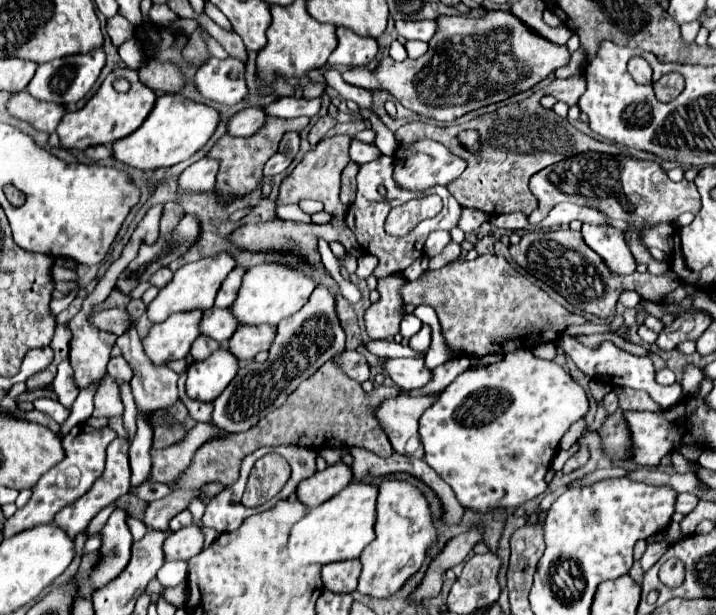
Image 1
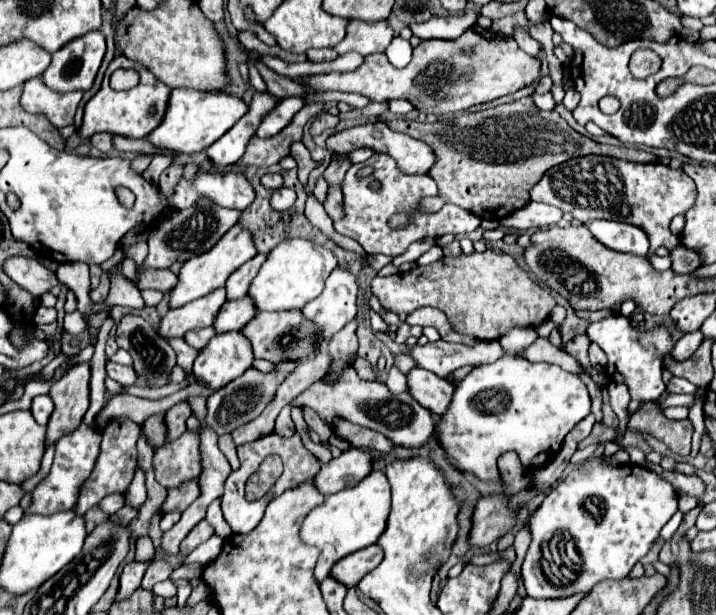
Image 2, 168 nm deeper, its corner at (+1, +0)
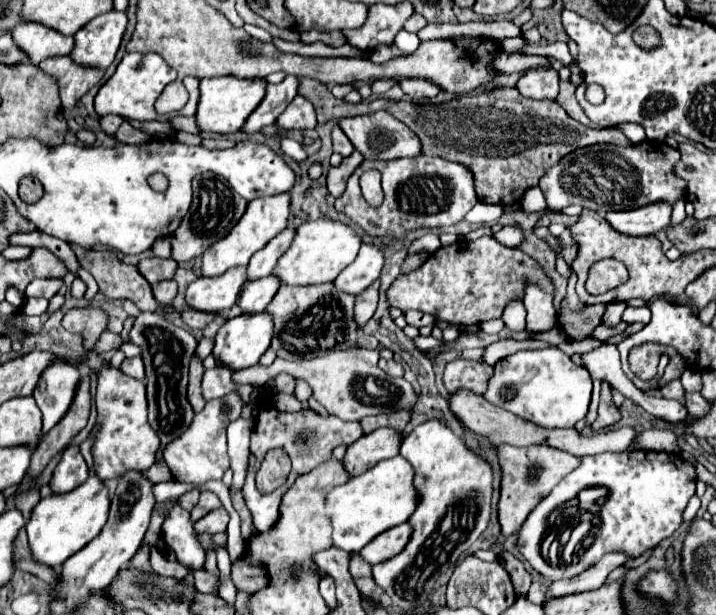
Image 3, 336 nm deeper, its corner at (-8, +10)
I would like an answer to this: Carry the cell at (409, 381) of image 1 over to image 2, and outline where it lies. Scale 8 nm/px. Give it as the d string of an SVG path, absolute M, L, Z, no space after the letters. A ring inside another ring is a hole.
M413 367L407 373L407 391L423 407L431 409L435 415L441 415L447 409L455 387L427 369Z

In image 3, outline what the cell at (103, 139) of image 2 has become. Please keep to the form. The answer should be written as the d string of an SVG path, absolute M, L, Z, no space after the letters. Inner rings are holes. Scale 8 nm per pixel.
M104 115L102 119L100 119L100 123L102 123L102 131L106 133L106 135L114 135L116 133L116 129L122 125L122 117L120 115Z

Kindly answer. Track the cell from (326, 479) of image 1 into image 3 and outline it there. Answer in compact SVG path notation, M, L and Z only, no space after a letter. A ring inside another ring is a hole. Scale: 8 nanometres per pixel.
M380 427L368 435L362 435L356 443L352 443L344 457L344 467L350 475L360 475L374 467L378 461L396 457L400 453L400 445L404 441L404 433Z

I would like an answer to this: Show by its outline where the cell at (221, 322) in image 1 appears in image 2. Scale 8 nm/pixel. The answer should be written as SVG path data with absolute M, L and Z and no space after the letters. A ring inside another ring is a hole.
M249 297L235 299L235 301L225 301L223 307L219 309L215 317L215 331L217 333L229 333L229 331L239 331L247 325L247 321L255 315L255 305Z

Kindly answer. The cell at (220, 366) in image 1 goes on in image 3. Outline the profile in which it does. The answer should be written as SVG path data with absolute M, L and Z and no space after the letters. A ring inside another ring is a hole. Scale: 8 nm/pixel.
M242 313L228 319L216 333L216 347L212 351L214 359L232 371L246 369L258 363L262 353L270 347L272 339L272 315L262 313Z

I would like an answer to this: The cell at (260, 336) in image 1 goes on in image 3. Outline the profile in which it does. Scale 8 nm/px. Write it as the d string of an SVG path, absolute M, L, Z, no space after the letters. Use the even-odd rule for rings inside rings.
M332 281L324 285L304 287L282 285L266 311L274 317L272 349L278 357L286 361L318 357L320 353L332 351L336 343L340 349L378 349L378 341L374 337L364 335L358 323L354 321L354 297L350 293L340 293Z

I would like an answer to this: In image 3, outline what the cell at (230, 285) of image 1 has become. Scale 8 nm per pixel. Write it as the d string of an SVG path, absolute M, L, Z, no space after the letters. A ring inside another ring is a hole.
M288 227L282 233L278 233L272 241L268 241L268 245L264 249L260 249L260 253L254 253L248 263L248 279L254 281L260 277L268 277L274 271L276 261L290 247L294 235L296 235L296 229Z

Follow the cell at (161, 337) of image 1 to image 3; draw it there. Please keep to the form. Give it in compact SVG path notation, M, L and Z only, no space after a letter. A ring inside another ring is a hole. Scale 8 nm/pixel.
M246 267L228 269L228 273L222 273L220 277L198 277L186 289L186 303L198 311L220 313L236 303L246 281Z

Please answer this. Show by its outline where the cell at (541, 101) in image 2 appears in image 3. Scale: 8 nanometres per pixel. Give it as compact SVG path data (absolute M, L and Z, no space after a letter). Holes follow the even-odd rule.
M528 69L516 83L520 95L528 99L556 99L558 95L558 73L554 69Z

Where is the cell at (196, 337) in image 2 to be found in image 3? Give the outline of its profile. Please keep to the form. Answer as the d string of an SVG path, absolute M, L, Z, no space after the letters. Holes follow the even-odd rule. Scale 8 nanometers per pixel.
M182 309L180 311L180 317L182 321L188 325L188 327L194 327L194 329L204 329L210 321L212 321L212 313L204 313L204 311L196 311L196 309Z

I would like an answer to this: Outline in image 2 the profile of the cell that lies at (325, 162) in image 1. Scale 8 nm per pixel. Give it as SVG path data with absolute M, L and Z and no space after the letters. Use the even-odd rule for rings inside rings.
M381 121L371 123L371 125L359 125L359 127L345 129L345 131L335 133L327 139L327 149L331 153L347 153L349 147L375 147L377 151L391 155L397 161L397 167L407 175L427 175L431 171L433 163L435 163L435 155L433 155L431 147L427 147L427 143L417 141L417 139L405 135L405 133L393 131Z

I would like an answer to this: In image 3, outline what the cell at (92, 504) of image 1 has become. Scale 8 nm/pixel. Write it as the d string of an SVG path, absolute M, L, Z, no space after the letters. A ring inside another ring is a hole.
M104 365L96 369L98 385L96 385L96 431L92 431L92 457L96 475L106 481L114 477L122 477L128 469L146 471L156 459L156 451L160 447L160 439L152 431L146 419L146 385L144 381L132 379L124 375L120 369L112 365Z

